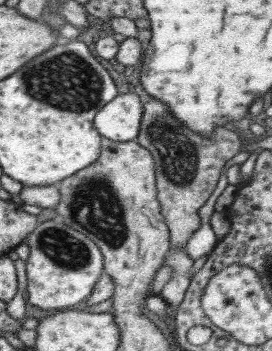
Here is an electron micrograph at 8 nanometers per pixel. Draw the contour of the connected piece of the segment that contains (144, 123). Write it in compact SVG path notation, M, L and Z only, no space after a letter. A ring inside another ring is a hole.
M142 97L142 116L135 142L149 150L154 164L154 184L160 214L168 227L169 248L184 250L188 237L199 227L197 210L217 185L221 167L239 151L239 135L227 128L213 128L210 138L202 138L175 120L165 104Z

